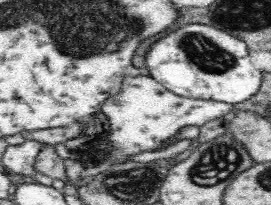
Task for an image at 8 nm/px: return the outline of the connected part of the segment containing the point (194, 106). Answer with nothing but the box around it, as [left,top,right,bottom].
[97,75,233,164]

